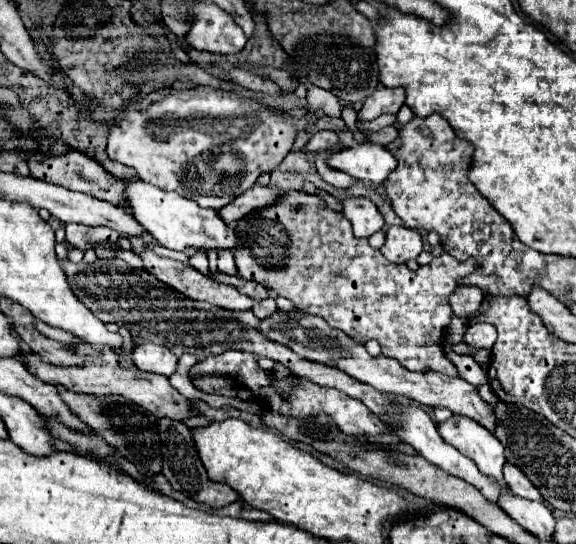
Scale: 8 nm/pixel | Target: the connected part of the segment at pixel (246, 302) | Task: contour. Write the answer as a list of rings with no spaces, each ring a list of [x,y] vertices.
[[[144,250],[140,254],[142,262],[144,262],[144,270],[154,274],[158,280],[162,280],[164,284],[168,284],[170,288],[178,290],[180,294],[184,294],[186,298],[192,298],[192,300],[204,300],[204,302],[210,302],[212,306],[218,306],[218,308],[226,308],[226,310],[250,310],[252,308],[252,300],[248,296],[242,296],[236,288],[228,286],[228,284],[220,284],[216,282],[212,276],[204,276],[200,274],[196,268],[188,266],[188,264],[182,264],[178,260],[170,260],[170,258],[160,258],[156,256],[154,252],[150,250]]]

